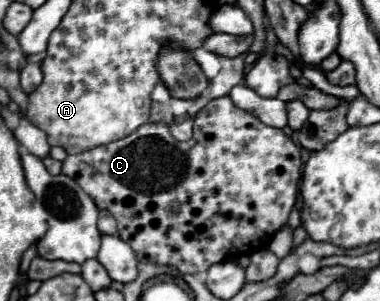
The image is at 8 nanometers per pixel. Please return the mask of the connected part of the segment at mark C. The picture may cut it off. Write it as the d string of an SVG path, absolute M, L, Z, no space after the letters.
M230 96L224 98L216 98L212 102L208 102L194 118L194 136L188 142L176 142L168 130L168 126L164 124L142 124L136 132L132 132L130 136L118 140L118 142L110 142L106 146L94 148L90 152L82 152L82 154L74 154L68 156L62 162L62 174L74 178L78 182L78 186L82 186L82 190L86 190L86 194L90 194L90 198L94 198L94 204L102 210L108 210L118 224L118 234L124 242L128 242L136 254L136 258L140 262L152 262L152 264L162 264L162 266L170 266L176 268L182 276L184 274L200 274L206 272L212 264L230 260L230 258L238 258L242 254L248 252L254 254L254 250L258 250L260 246L264 246L268 240L272 240L272 236L286 224L294 204L296 204L296 194L298 194L298 182L302 176L302 158L300 158L300 150L298 146L292 142L290 136L286 136L282 130L278 128L270 128L266 124L262 124L256 116L240 110L234 106L234 102L230 100Z

